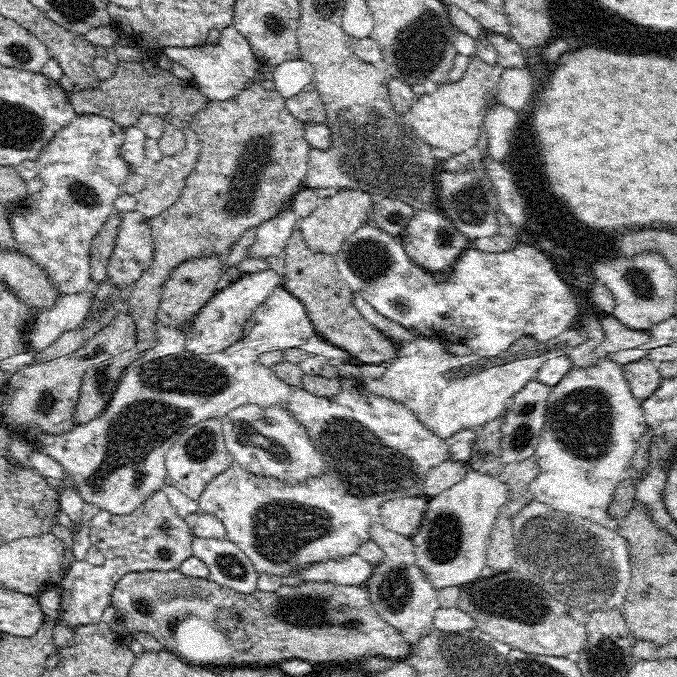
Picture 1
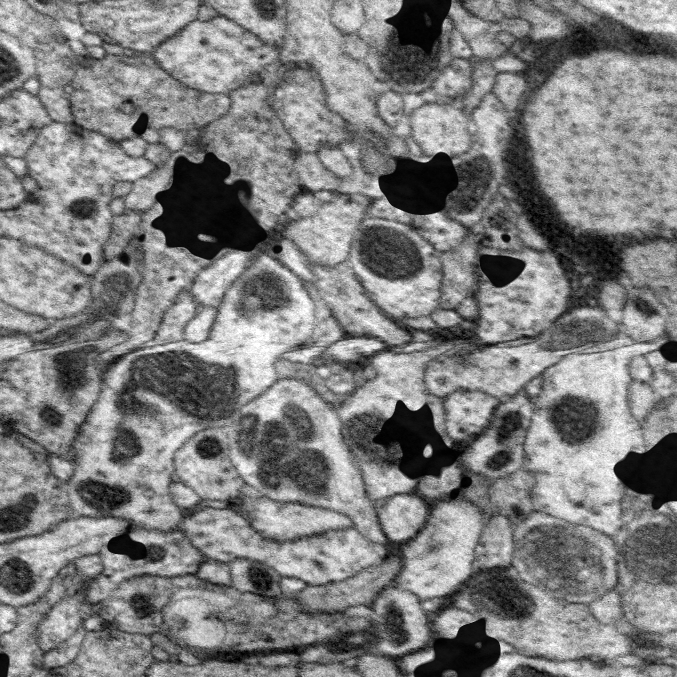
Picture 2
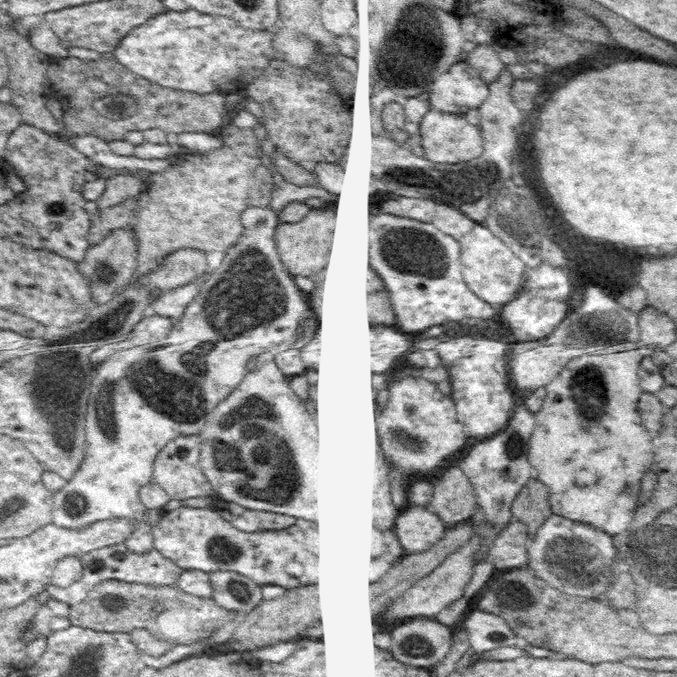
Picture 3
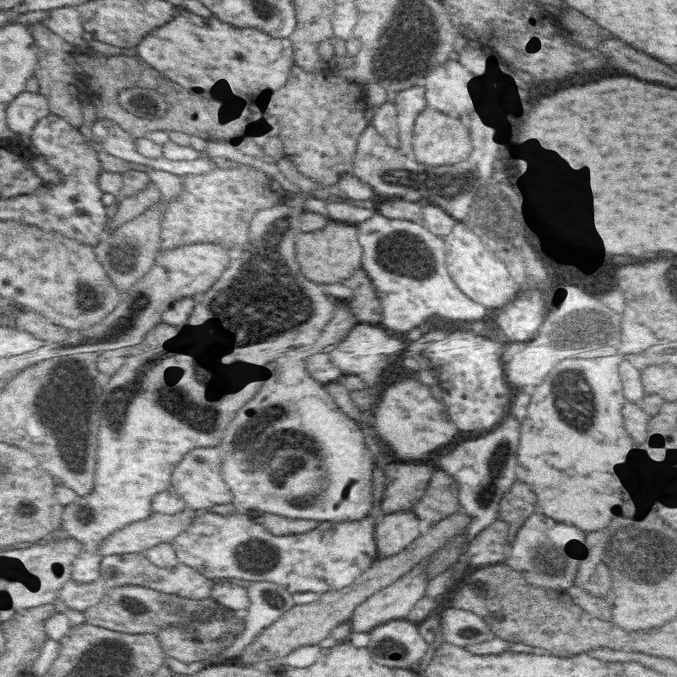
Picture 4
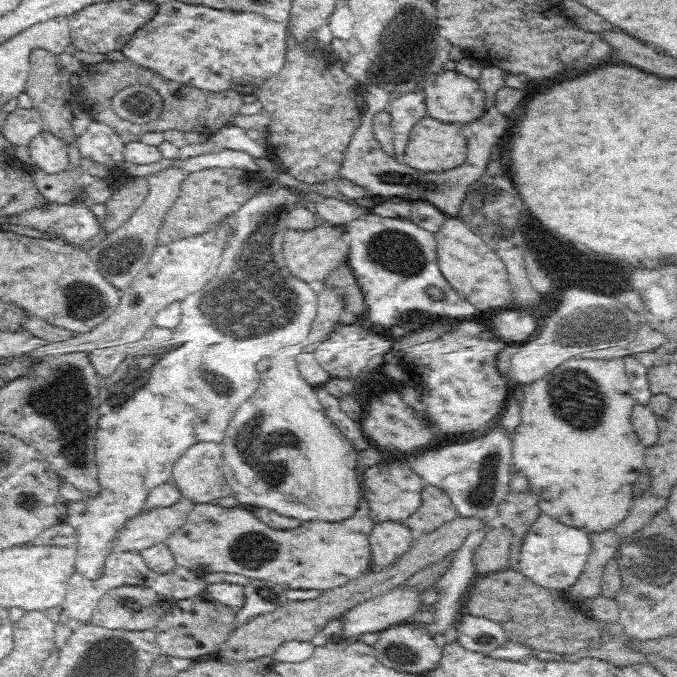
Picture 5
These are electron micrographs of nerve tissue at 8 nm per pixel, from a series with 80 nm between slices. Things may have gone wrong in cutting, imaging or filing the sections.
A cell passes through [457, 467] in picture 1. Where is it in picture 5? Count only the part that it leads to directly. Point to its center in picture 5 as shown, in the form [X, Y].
[437, 510]

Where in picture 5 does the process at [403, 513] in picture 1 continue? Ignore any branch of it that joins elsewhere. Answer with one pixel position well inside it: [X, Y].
[389, 541]

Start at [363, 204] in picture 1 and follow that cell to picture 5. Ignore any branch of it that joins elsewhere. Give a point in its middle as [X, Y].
[312, 256]

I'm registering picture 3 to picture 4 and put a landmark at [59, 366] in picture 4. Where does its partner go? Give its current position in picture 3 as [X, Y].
[47, 361]

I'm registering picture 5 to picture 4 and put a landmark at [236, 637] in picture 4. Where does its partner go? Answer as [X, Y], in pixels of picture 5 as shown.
[227, 630]

